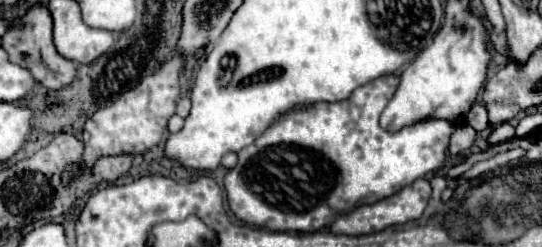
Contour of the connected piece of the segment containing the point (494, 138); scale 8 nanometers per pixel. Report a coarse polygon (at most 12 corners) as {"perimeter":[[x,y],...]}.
{"perimeter":[[502,123],[492,129],[488,143],[498,145],[514,137],[514,127]]}

